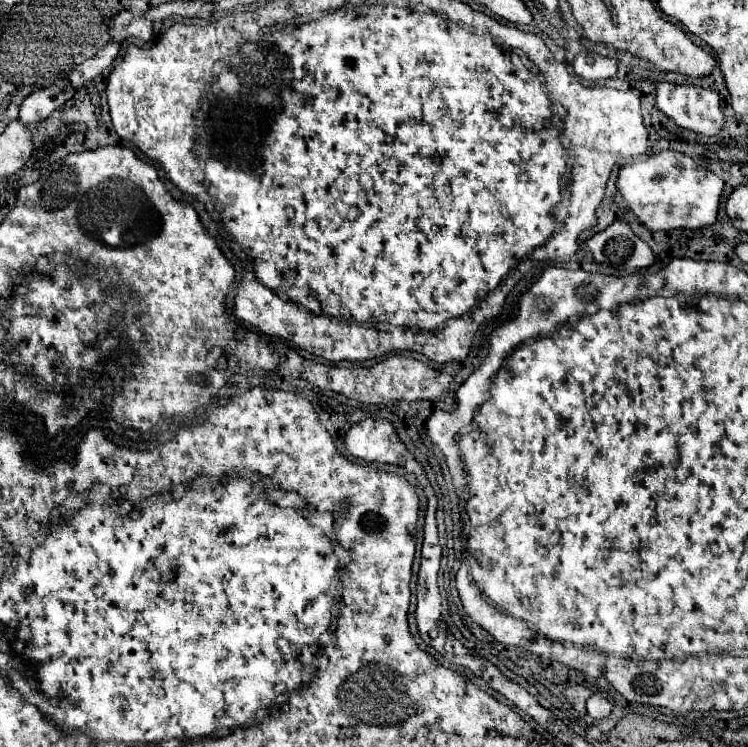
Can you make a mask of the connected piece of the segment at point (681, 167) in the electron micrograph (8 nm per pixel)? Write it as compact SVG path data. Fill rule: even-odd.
M661 151L653 157L631 161L619 169L617 177L617 191L637 219L651 231L699 229L713 225L723 185L725 183L717 175L709 175L705 167L677 151Z

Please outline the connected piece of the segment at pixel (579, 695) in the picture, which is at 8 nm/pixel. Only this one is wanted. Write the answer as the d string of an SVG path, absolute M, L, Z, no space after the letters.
M573 685L573 687L567 687L563 695L565 695L567 703L569 703L575 711L585 713L585 701L587 701L587 697L589 697L591 693L593 693L593 691L587 689L587 687L583 687L583 685Z

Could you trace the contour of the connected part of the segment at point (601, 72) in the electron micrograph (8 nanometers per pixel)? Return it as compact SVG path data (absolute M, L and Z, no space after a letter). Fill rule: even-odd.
M581 51L577 55L577 59L573 61L573 69L583 79L599 81L599 79L615 77L617 61L609 59L609 57L601 57L601 55L593 53L593 51Z

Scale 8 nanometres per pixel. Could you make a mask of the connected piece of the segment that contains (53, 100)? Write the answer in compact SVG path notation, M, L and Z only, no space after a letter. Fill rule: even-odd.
M61 79L51 87L39 89L31 93L29 97L23 99L21 111L19 111L19 121L29 127L33 123L39 123L47 119L55 109L59 109L67 99L71 99L75 89L71 87L69 79Z

